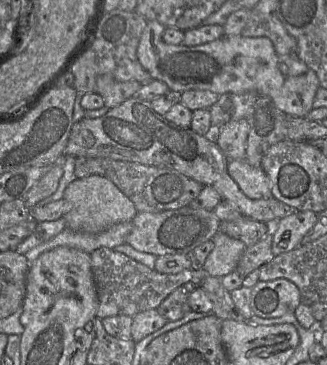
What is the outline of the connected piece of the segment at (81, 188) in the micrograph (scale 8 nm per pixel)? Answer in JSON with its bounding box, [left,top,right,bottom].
[63,175,138,233]

